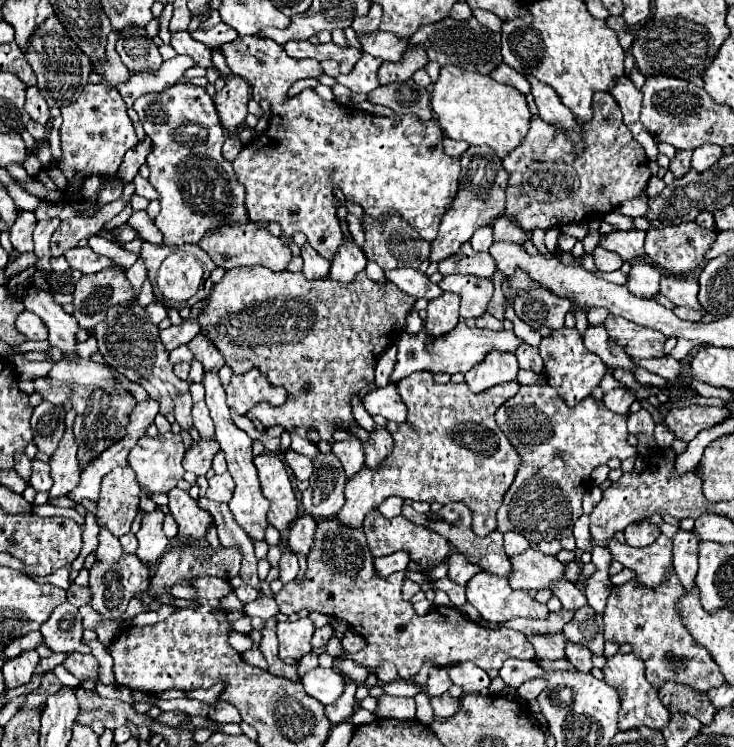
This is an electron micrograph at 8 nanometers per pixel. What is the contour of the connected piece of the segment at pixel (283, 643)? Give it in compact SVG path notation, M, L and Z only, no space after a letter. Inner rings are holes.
M309 617L295 619L295 621L283 621L277 625L277 637L279 637L279 657L281 659L301 659L311 651L311 637L313 637L313 623Z

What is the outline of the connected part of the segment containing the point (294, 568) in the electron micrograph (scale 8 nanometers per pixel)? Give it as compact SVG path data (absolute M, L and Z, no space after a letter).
M285 551L283 557L281 557L281 567L279 567L279 579L283 583L289 583L289 581L295 581L297 577L297 571L299 571L299 561L297 561L297 555L293 551Z

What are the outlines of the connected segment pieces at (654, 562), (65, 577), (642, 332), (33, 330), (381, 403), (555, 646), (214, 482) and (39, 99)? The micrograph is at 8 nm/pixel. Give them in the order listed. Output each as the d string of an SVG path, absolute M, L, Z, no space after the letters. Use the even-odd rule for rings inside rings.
M665 535L643 549L633 549L613 539L609 551L615 561L637 573L637 581L643 587L657 589L669 579L669 573L673 573L673 541Z
M67 565L67 567L59 569L59 571L55 571L53 575L49 575L49 581L67 591L67 589L69 589L69 581L71 581L71 579L69 579L69 569L71 569L71 567Z
M609 315L605 319L605 329L609 337L623 347L633 359L647 359L647 357L661 357L663 353L663 343L667 337L663 337L659 331L641 327L637 323L631 323L623 317Z
M23 311L17 321L15 327L19 333L23 333L29 341L45 341L47 339L47 327L43 327L43 321L37 315L31 315L29 311Z
M389 383L387 387L383 389L373 389L371 393L365 395L363 399L363 405L365 409L375 417L375 415L381 415L385 417L387 421L395 421L395 423L403 423L405 417L407 417L407 405L403 403L399 391L397 391L397 385L395 383Z
M563 633L559 635L531 635L527 637L529 643L537 651L537 659L547 659L547 661L557 661L557 659L567 659L565 657L565 645L567 639Z
M229 473L223 475L213 475L209 479L209 489L207 489L207 497L213 501L221 501L221 503L229 503L231 495L233 495L235 483L231 479Z
M27 87L25 111L31 115L33 121L37 121L41 125L47 125L49 123L49 107L47 107L47 101L41 95L39 87Z

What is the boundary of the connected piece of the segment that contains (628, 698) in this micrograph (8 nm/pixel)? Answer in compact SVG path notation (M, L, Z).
M615 653L607 659L607 665L603 667L605 683L615 687L621 695L621 711L619 711L619 731L631 731L637 727L649 727L649 729L663 729L669 723L669 711L663 707L663 703L657 697L657 691L651 687L651 683L645 679L645 667L639 657L633 653L621 655Z

